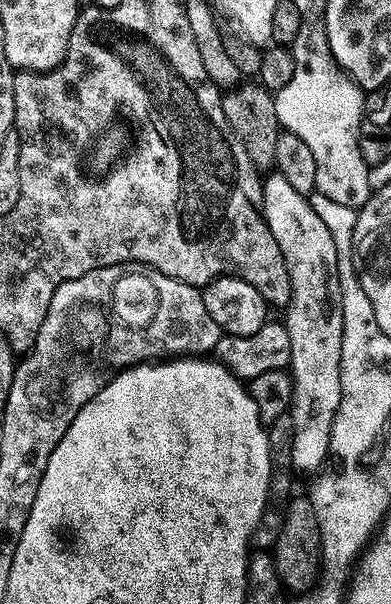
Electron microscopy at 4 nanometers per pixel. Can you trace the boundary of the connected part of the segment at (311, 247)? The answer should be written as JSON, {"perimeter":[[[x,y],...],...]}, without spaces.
{"perimeter":[[[278,173],[264,176],[261,210],[265,213],[267,229],[271,229],[271,237],[275,237],[275,245],[279,245],[279,253],[283,253],[283,261],[287,261],[287,273],[291,277],[291,301],[284,308],[283,322],[287,337],[291,337],[288,370],[293,378],[293,400],[289,408],[292,465],[296,472],[314,474],[328,460],[331,425],[341,396],[343,297],[335,240],[308,198]]]}

